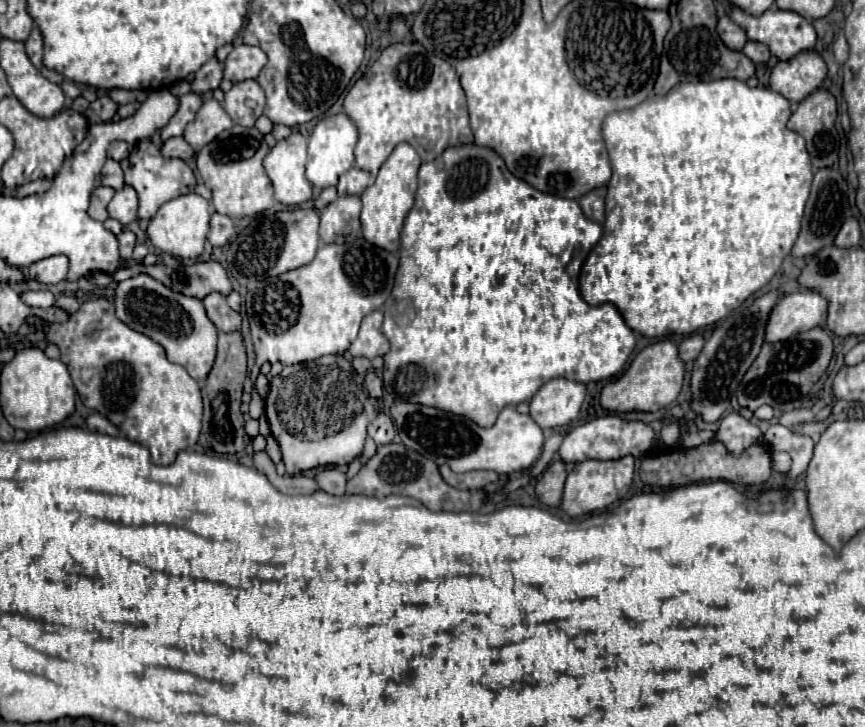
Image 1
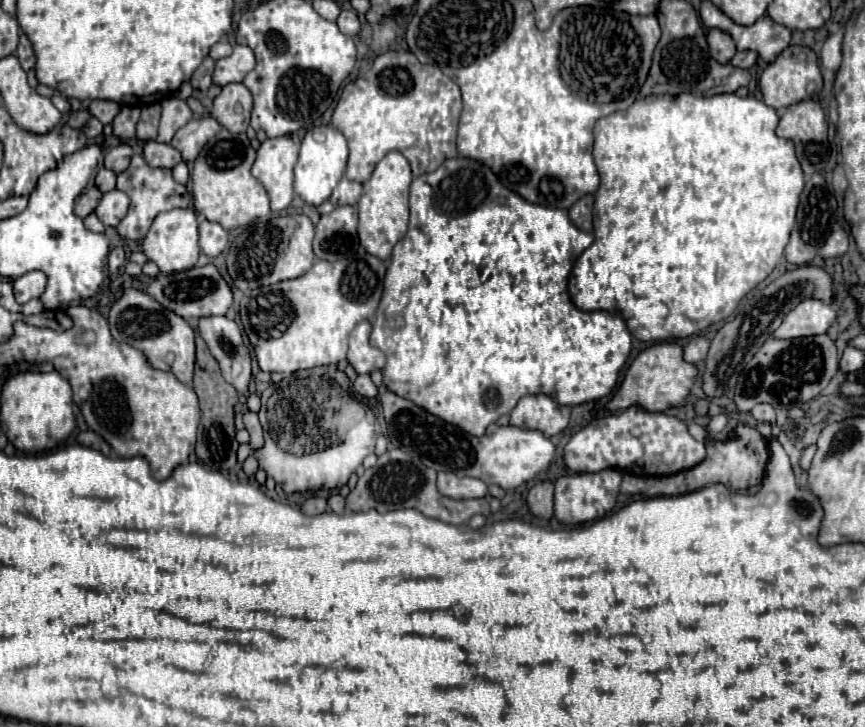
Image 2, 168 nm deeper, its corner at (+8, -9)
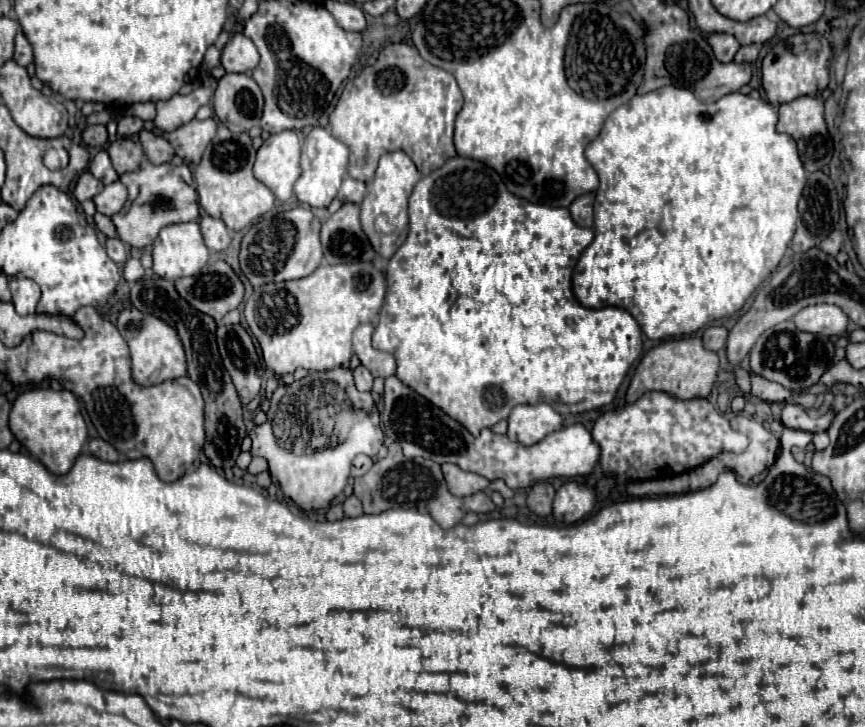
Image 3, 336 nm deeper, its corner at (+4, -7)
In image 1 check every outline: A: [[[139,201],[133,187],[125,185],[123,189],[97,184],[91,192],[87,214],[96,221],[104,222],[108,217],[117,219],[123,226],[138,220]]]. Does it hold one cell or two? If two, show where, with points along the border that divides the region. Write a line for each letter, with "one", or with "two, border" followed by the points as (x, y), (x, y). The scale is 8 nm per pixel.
A: two, border (116, 190), (106, 206), (109, 216)

